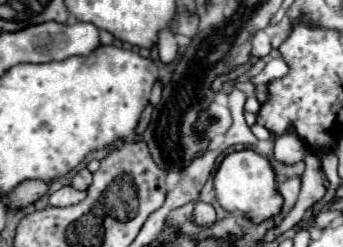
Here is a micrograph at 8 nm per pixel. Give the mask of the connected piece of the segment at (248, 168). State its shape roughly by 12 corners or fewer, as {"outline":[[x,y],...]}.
{"outline":[[252,149],[224,157],[216,199],[254,223],[284,203],[270,161]]}

